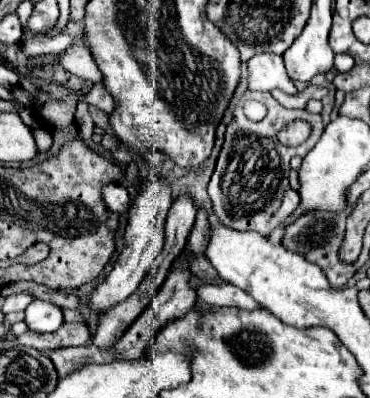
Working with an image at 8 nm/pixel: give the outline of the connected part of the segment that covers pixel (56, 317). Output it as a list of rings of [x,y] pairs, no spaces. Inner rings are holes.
[[[33,300],[25,310],[25,322],[33,332],[55,332],[63,324],[63,312],[51,302]]]

